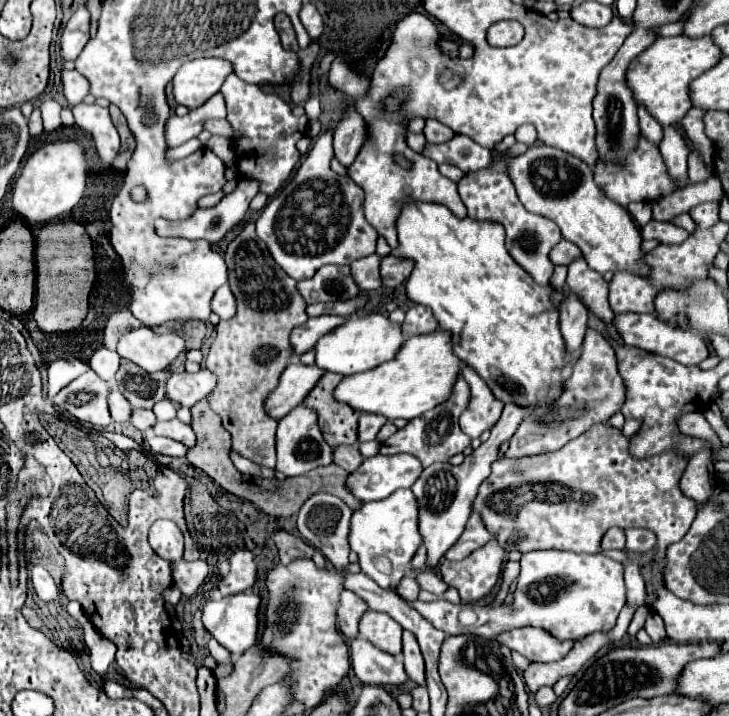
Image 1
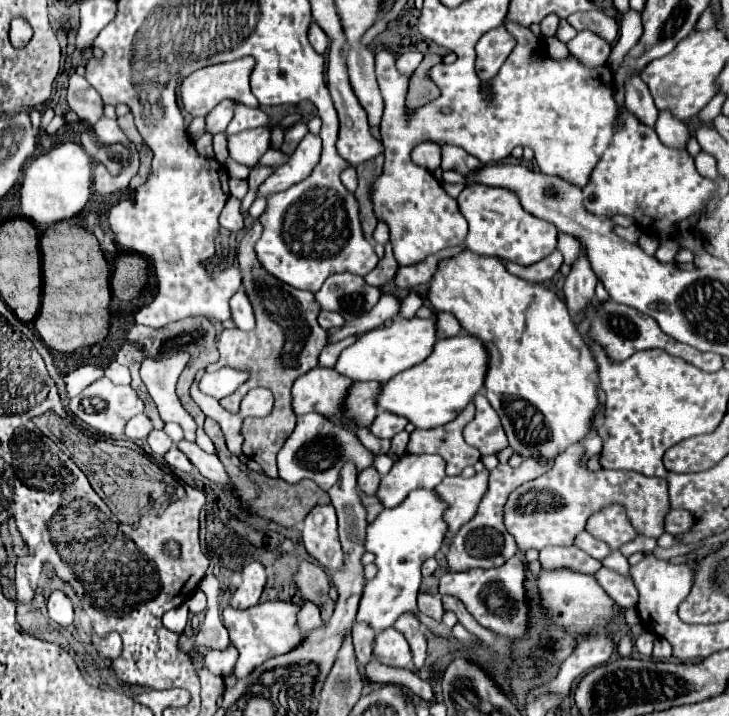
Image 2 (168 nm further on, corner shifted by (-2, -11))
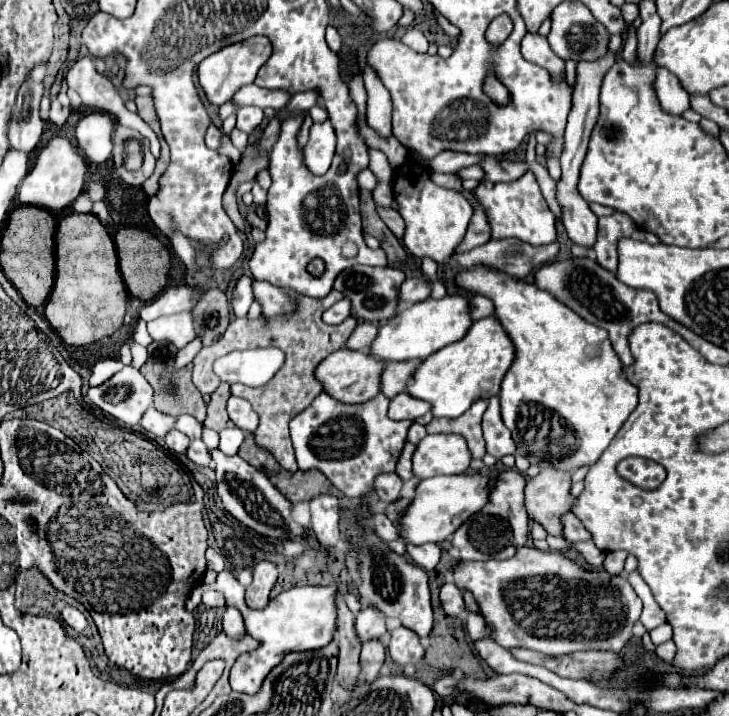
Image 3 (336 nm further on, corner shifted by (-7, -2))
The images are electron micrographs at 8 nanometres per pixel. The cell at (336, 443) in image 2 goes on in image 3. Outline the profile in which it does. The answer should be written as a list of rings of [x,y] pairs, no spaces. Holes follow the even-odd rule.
[[[321,392],[307,410],[291,420],[291,440],[299,468],[321,470],[349,498],[371,494],[379,474],[395,472],[407,442],[407,430],[413,424],[413,420],[391,420],[387,408],[389,398],[385,394],[377,394],[363,404],[343,404]]]

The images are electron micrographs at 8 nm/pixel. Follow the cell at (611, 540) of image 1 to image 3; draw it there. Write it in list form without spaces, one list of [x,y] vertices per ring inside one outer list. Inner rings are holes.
[[[563,514],[561,516],[561,524],[563,524],[563,538],[571,544],[581,542],[581,540],[591,540],[591,534],[587,534],[587,530],[583,530],[583,524],[579,522],[579,518],[575,518],[575,514]]]

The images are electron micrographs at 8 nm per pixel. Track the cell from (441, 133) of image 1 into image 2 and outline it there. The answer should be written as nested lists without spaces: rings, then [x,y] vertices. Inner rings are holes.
[[[442,143],[440,149],[442,149],[442,169],[456,169],[460,173],[468,173],[480,167],[480,161],[470,153],[466,153],[462,147]]]

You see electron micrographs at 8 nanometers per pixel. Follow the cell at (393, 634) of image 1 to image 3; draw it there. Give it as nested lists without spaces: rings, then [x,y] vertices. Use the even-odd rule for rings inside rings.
[[[399,626],[399,628],[395,628],[391,632],[389,654],[391,654],[391,658],[393,658],[395,664],[405,666],[405,664],[411,664],[411,662],[417,664],[423,658],[425,650],[419,644],[419,636],[415,632],[411,632],[405,626]]]

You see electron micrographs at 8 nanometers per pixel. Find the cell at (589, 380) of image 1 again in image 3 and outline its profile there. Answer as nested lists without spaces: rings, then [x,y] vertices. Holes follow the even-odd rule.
[[[503,472],[495,480],[491,502],[487,502],[479,514],[473,514],[467,522],[463,522],[463,526],[453,534],[451,544],[461,550],[461,560],[505,560],[525,546],[529,536],[529,516],[523,502],[523,488],[525,478],[519,472]]]

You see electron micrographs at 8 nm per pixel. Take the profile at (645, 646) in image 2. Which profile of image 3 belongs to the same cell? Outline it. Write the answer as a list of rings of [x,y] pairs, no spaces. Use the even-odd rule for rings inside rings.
[[[663,624],[663,626],[655,628],[655,630],[651,630],[649,634],[651,634],[653,644],[655,644],[655,646],[659,646],[659,644],[663,644],[664,642],[667,642],[667,640],[672,639],[673,630],[671,630],[671,626],[669,626],[669,624]]]

